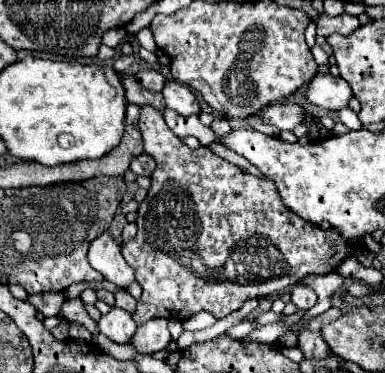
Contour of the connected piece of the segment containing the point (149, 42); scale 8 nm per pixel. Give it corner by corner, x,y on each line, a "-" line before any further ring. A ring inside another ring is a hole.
143,28
139,34
137,34
137,40
143,48
147,48
149,52
157,52
157,46
155,46
155,40
151,36
151,30
149,28

